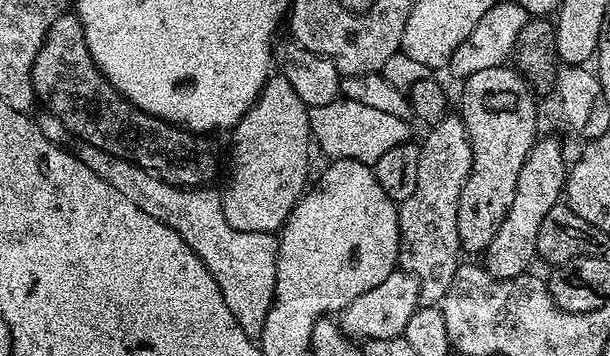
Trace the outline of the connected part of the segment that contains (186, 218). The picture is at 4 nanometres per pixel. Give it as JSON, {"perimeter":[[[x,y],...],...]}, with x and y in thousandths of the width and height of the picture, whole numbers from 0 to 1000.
{"perimeter":[[[141,404],[131,407],[126,430],[172,517],[185,517],[192,539],[198,539],[211,562],[218,562],[228,576],[228,590],[257,618],[264,618],[277,640],[284,640],[310,685],[310,697],[323,722],[333,733],[336,753],[343,753],[346,772],[356,787],[362,809],[362,831],[382,876],[382,888],[395,910],[395,921],[405,938],[423,944],[434,921],[434,888],[441,888],[444,848],[451,837],[451,778],[454,775],[454,719],[457,716],[457,671],[451,657],[436,657],[434,652],[395,652],[369,618],[366,593],[366,548],[357,531],[348,528],[302,528],[297,522],[280,522],[275,511],[266,511],[251,489],[243,489],[230,466],[220,466],[216,455],[208,455],[202,444],[185,438],[166,416],[152,416]]]}

